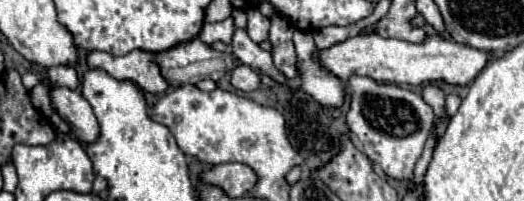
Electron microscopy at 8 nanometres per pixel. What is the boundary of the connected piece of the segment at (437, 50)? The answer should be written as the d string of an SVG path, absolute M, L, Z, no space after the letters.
M376 33L356 35L346 41L334 43L328 49L318 49L316 57L322 67L332 75L346 81L350 75L366 75L382 83L408 83L422 85L428 81L444 79L452 85L466 85L472 81L486 65L488 55L484 51L472 49L468 45L458 45L456 41L444 39L440 35L430 35L424 43L408 43L400 39L384 39Z

